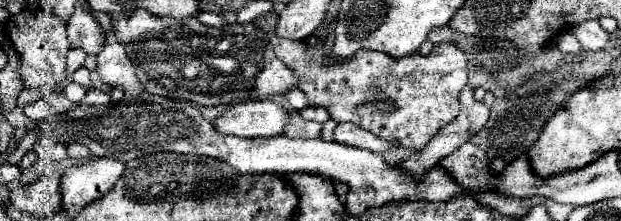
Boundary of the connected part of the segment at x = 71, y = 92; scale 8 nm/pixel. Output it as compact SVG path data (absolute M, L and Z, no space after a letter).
M70 83L70 85L64 89L64 95L66 95L70 101L78 103L78 101L86 95L86 89L84 89L82 85L78 85L78 83Z

